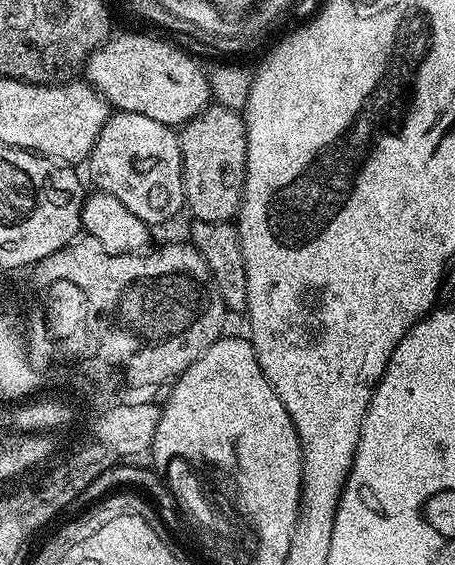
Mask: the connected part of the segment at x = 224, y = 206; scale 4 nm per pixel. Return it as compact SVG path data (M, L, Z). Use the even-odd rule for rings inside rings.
M212 103L179 130L184 200L198 221L231 222L239 214L246 175L246 127L237 110Z

